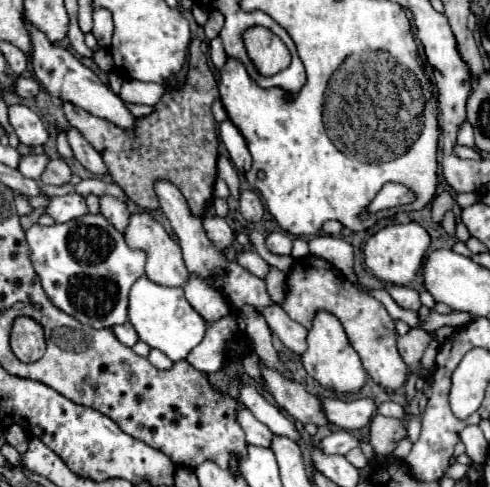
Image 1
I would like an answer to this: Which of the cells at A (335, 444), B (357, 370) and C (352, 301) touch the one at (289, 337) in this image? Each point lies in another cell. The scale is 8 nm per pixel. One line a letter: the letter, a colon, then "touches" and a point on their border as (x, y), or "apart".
A: apart
B: touches (306, 342)
C: touches (292, 318)

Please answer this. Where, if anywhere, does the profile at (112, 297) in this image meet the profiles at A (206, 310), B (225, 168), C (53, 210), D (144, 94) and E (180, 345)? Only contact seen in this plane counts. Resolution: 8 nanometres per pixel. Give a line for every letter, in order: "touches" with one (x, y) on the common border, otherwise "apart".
A: apart
B: apart
C: touches (71, 219)
D: apart
E: touches (128, 294)

